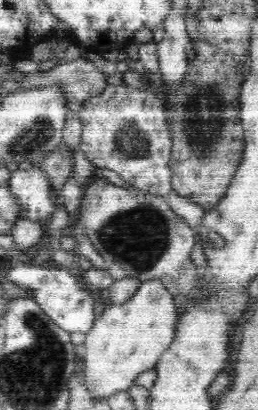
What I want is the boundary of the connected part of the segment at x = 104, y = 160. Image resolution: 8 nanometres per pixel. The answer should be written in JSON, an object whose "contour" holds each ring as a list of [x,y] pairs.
{"contour":[[[107,84],[103,92],[83,104],[79,116],[82,122],[80,151],[98,171],[112,170],[132,187],[152,192],[154,196],[168,195],[173,174],[172,140],[163,102],[156,94]]]}

